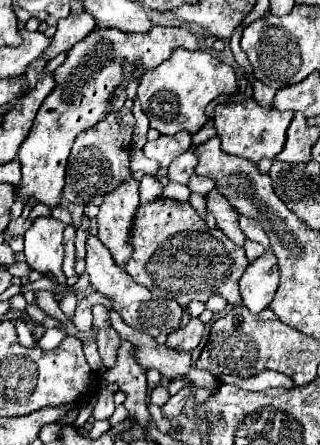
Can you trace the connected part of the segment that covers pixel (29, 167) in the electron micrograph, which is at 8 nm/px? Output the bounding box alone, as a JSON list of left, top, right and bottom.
[16,27,200,207]

